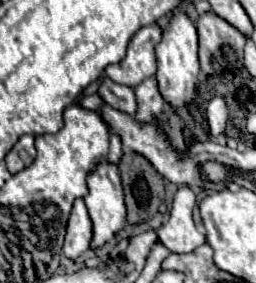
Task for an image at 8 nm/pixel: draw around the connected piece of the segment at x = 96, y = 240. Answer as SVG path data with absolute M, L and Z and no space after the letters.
M106 160L100 162L88 176L88 188L90 194L84 198L84 202L92 218L90 248L96 250L126 226L126 206L118 168Z

